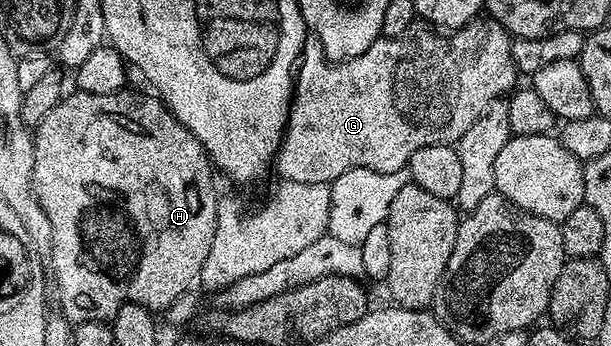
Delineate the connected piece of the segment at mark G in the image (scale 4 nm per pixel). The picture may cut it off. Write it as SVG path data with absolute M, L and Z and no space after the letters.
M482 20L469 21L464 28L451 32L449 35L443 35L430 27L422 27L426 29L415 28L409 33L401 33L398 37L381 36L376 43L372 43L372 47L368 47L368 51L364 51L364 55L356 55L352 59L337 63L326 58L320 39L316 39L313 35L307 36L302 48L302 56L296 66L294 96L290 103L290 116L286 118L286 132L282 134L282 145L278 149L276 158L276 170L278 169L279 173L277 176L283 181L291 180L294 183L318 183L329 186L341 173L352 168L371 168L372 171L392 173L398 169L407 168L412 155L416 151L420 151L420 147L454 145L458 142L464 135L464 131L468 131L468 127L472 127L472 123L476 123L478 116L493 101L505 98L515 88L516 82L514 80L519 80L520 77L512 59L512 47L510 46L512 38L510 34L499 21Z

